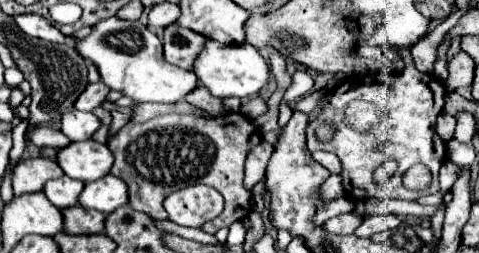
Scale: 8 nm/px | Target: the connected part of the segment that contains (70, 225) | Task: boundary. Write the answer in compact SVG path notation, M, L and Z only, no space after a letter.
M73 206L63 210L65 232L67 234L101 234L105 230L107 214L99 210L85 210L81 206Z

